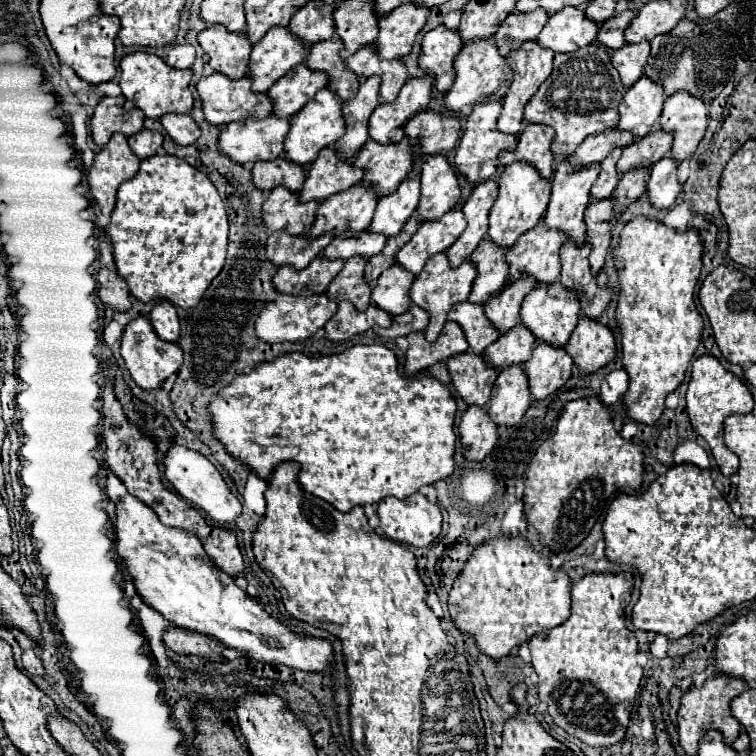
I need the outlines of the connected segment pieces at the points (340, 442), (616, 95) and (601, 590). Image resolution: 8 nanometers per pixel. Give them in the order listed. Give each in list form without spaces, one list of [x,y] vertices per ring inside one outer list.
[[[354,345],[344,353],[324,357],[308,357],[298,351],[284,353],[274,361],[262,363],[252,373],[236,375],[228,387],[210,399],[208,413],[214,439],[260,479],[268,481],[276,465],[296,461],[300,465],[300,487],[306,493],[328,501],[338,511],[378,503],[376,513],[380,529],[390,541],[410,547],[426,547],[440,535],[442,513],[438,505],[416,491],[422,485],[446,479],[454,471],[456,401],[448,387],[434,377],[424,373],[402,377],[396,355],[388,347]]]
[[[594,41],[590,47],[578,49],[572,55],[554,57],[554,71],[526,105],[524,119],[528,123],[554,127],[552,153],[568,157],[586,137],[616,127],[620,119],[618,105],[624,97],[624,91],[626,89],[620,81],[620,75],[610,63],[610,53]]]
[[[596,573],[582,577],[572,585],[572,615],[568,623],[540,633],[530,641],[532,669],[538,675],[538,697],[548,705],[548,715],[566,733],[592,747],[610,747],[624,739],[640,687],[642,667],[636,661],[638,641],[634,633],[626,629],[624,619],[624,607],[630,603],[632,587],[634,577],[630,573]]]

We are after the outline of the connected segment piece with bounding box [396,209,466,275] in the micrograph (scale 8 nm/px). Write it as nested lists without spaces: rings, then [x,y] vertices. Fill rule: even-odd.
[[[456,209],[448,211],[440,221],[422,223],[412,239],[396,253],[396,263],[408,267],[412,275],[418,275],[432,255],[446,251],[460,237],[464,227],[464,215]]]

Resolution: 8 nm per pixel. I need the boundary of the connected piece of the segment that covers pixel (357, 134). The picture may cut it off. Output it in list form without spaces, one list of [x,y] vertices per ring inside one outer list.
[[[374,75],[360,85],[354,99],[342,103],[346,133],[332,147],[344,161],[352,161],[352,157],[368,141],[368,117],[378,107],[378,87],[380,77]]]

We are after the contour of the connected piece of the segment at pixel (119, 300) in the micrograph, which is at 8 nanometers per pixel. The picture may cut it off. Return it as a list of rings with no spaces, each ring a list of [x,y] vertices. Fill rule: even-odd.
[[[100,237],[100,271],[98,271],[98,297],[110,305],[116,311],[128,311],[130,309],[130,291],[126,287],[126,281],[116,273],[112,247],[108,245],[108,237]]]

